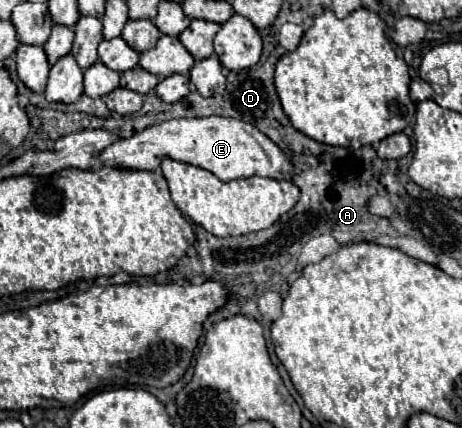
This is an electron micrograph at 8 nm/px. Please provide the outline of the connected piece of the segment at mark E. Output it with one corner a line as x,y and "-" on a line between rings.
218,115
198,119
170,119
138,131
130,139
120,139
100,153
100,161
104,165
148,171
154,171
162,157
202,167
222,181
250,179
254,175
280,181
292,179
296,175
296,167
290,163
290,157
272,139
262,135
258,127
240,119
226,119

